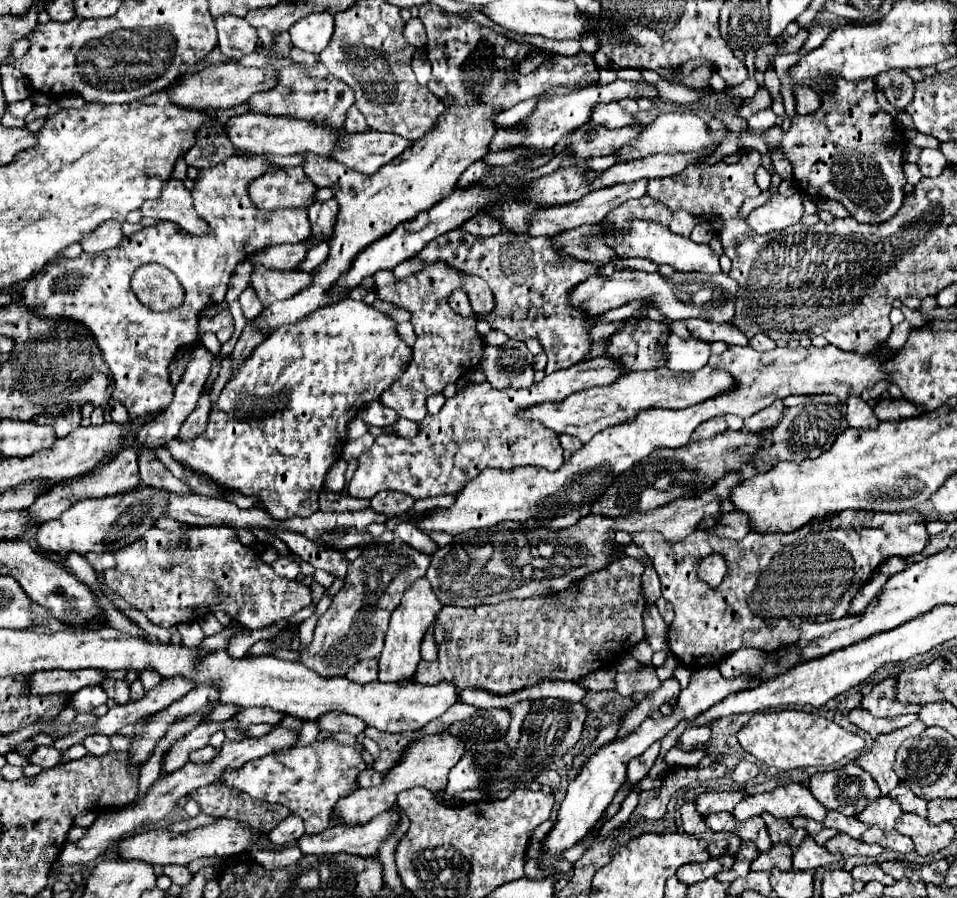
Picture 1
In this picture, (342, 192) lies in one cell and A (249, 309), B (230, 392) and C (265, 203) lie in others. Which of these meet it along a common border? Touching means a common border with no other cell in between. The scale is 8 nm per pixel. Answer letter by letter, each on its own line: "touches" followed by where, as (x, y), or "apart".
A: touches (258, 314)
B: touches (300, 320)
C: touches (309, 177)

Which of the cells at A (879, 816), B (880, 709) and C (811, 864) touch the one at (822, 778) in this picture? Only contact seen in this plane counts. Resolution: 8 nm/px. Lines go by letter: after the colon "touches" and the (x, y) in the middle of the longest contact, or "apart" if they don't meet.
A: touches (868, 805)
B: apart
C: apart

